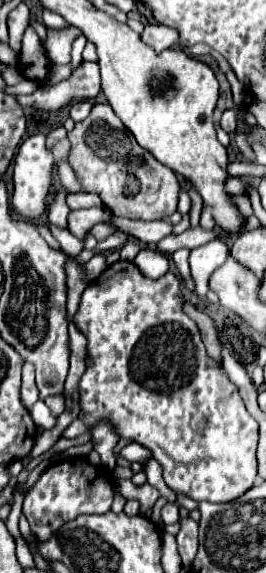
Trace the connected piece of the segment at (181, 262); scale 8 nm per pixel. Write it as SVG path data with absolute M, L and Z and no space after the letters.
M179 249L179 251L173 253L173 261L175 261L181 277L187 281L187 289L193 291L193 283L191 283L191 277L189 277L189 253L191 251L187 251L187 249Z

